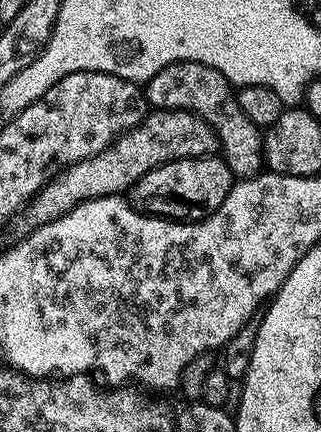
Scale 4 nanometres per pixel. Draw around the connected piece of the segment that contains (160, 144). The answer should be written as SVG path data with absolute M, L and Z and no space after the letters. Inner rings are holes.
M154 109L146 113L145 119L133 130L127 131L117 139L113 145L95 157L88 158L83 162L78 162L75 166L70 166L68 170L59 174L44 190L33 198L27 208L29 214L29 226L36 228L63 216L75 208L80 202L86 202L92 198L111 198L121 196L126 193L136 182L147 172L159 168L168 162L175 160L187 160L188 158L208 158L216 155L219 150L217 134L210 126L191 110L159 110Z

